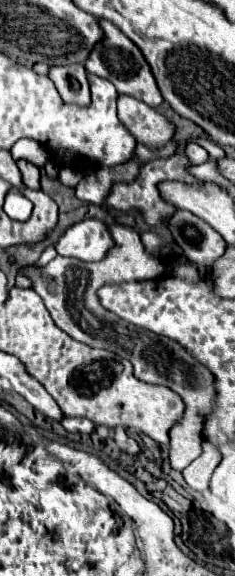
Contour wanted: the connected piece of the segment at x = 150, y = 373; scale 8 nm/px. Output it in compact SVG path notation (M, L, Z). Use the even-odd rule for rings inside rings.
M108 225L108 231L114 239L114 247L108 251L108 255L100 263L84 263L70 257L54 257L44 269L26 267L20 269L34 281L34 291L42 297L46 309L50 311L52 321L62 329L66 335L70 335L74 341L86 343L96 349L108 349L124 359L128 359L134 367L134 377L142 379L144 383L152 385L164 385L172 391L176 391L184 403L186 413L184 419L180 419L170 429L170 467L176 471L184 471L186 465L190 465L200 453L202 443L202 423L204 415L212 411L212 379L210 371L206 371L198 361L194 361L178 343L154 335L146 329L134 327L116 315L110 315L110 311L102 309L96 291L106 284L119 284L122 282L156 279L166 271L166 263L158 257L152 257L146 253L140 235L126 225Z

